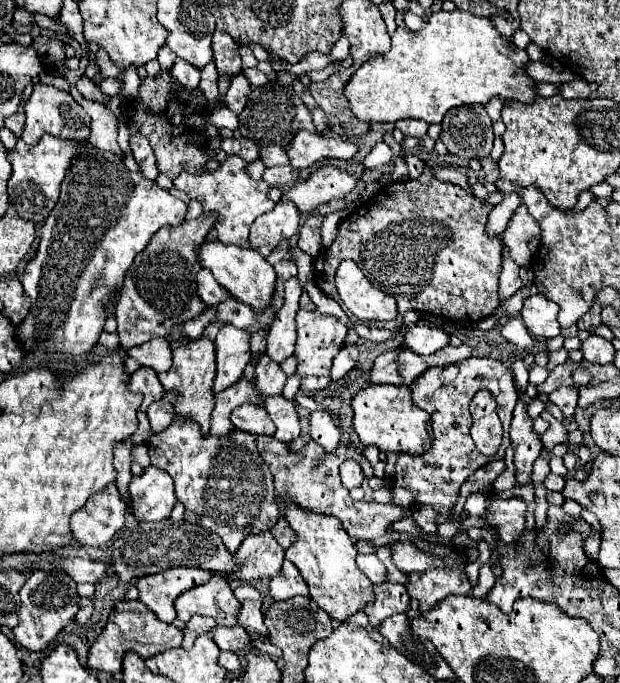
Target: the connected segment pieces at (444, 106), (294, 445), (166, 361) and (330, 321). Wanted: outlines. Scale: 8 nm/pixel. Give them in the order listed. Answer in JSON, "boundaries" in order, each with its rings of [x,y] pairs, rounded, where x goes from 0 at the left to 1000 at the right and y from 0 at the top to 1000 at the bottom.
{"boundaries":[[[[731,15],[731,18],[698,18],[682,38],[682,44],[663,47],[656,38],[647,38],[631,53],[634,67],[621,82],[608,82],[592,88],[556,126],[556,141],[566,149],[569,167],[589,179],[640,179],[650,173],[679,173],[689,182],[708,182],[721,161],[734,155],[776,152],[782,155],[795,143],[808,143],[815,149],[860,149],[863,129],[860,117],[850,108],[847,97],[853,94],[853,82],[847,73],[827,67],[824,59],[808,53],[789,26],[773,26],[760,18]]],[[[489,612],[489,630],[485,630],[485,638],[482,638],[479,644],[473,644],[473,647],[466,650],[466,656],[469,656],[469,659],[482,659],[482,656],[489,656],[495,647],[498,647],[498,615]]],[[[266,498],[234,501],[231,507],[211,510],[205,518],[211,524],[218,524],[221,530],[227,530],[231,536],[247,539],[253,548],[276,539],[276,510],[273,510],[273,504]]],[[[482,451],[476,464],[479,496],[474,521],[482,527],[479,548],[485,551],[527,551],[534,542],[534,530],[544,521],[560,480],[537,463],[518,460],[513,454],[489,454]]]]}

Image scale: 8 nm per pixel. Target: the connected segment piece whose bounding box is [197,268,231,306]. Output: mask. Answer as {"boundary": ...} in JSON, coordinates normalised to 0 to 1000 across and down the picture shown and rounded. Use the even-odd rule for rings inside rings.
{"boundary":[[[324,395],[318,401],[318,419],[321,419],[321,433],[331,445],[344,448],[344,445],[356,445],[363,439],[373,436],[373,430],[344,407],[344,401],[337,395]]]}

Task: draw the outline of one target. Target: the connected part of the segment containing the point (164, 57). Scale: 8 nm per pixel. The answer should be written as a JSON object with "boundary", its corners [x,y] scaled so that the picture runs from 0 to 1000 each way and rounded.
{"boundary":[[[263,67],[263,70],[256,73],[256,85],[253,85],[256,94],[260,94],[260,102],[276,105],[276,97],[279,97],[282,85],[285,85],[285,82],[279,82],[279,76],[276,76],[269,67]]]}

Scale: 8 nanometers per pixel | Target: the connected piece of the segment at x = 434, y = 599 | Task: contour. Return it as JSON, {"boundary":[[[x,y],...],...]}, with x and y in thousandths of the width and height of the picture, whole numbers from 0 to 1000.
{"boundary":[[[715,832],[715,835],[689,835],[679,840],[660,840],[660,873],[676,878],[676,896],[692,896],[715,876],[727,870],[756,873],[760,855],[750,846],[750,837]]]}

